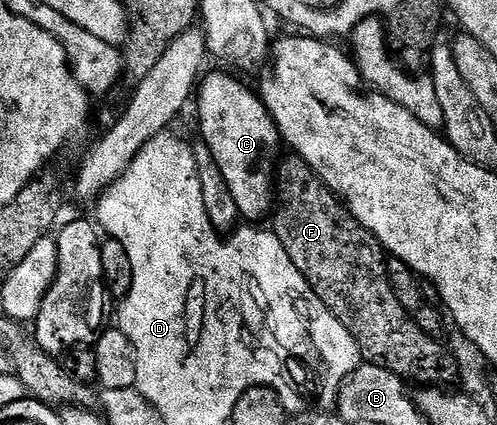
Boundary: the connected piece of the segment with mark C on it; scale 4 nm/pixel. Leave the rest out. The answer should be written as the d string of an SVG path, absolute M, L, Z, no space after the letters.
M216 71L213 75L205 74L198 84L198 94L194 99L194 107L200 114L199 138L210 149L214 161L218 161L218 169L222 169L222 177L226 177L226 185L230 185L230 193L234 193L234 202L237 203L241 220L264 221L274 211L274 176L278 170L276 154L282 148L280 130L272 120L272 115L266 109L264 100L255 90L252 91L240 79L232 75L223 75Z

